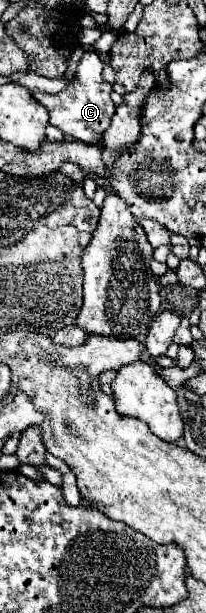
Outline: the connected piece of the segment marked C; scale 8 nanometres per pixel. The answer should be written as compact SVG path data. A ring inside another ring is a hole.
M85 51L77 73L73 77L73 81L59 93L51 95L51 93L43 93L43 91L33 91L31 95L49 111L49 121L53 127L61 129L67 135L73 135L75 139L83 141L83 143L99 143L101 135L107 131L107 127L111 125L111 117L115 115L115 105L111 101L111 85L103 81L101 77L103 71L103 63L99 59L99 53L95 51Z

